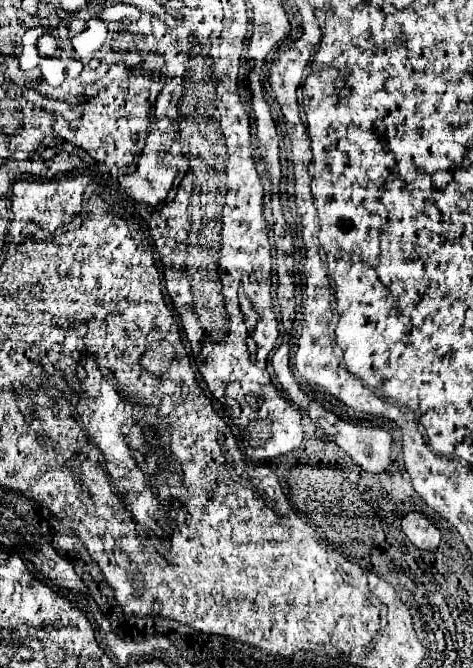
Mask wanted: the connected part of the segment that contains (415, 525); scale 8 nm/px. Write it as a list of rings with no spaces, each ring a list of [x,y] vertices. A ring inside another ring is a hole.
[[[407,512],[405,520],[401,520],[401,529],[407,534],[407,538],[411,540],[413,546],[417,546],[421,550],[433,550],[433,552],[437,550],[441,532],[421,512]]]

